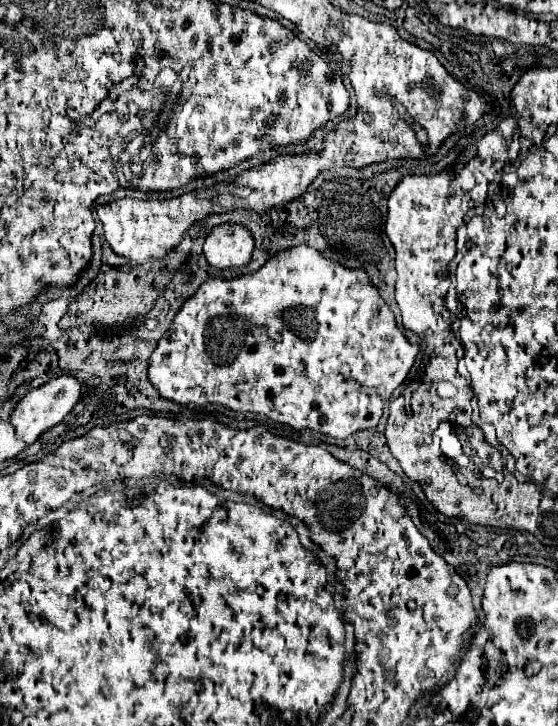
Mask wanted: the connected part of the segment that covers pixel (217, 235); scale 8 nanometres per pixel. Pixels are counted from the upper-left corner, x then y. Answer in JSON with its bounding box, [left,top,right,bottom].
[203,223,253,269]

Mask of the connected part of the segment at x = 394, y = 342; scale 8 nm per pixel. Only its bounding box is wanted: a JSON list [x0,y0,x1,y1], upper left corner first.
[147,245,421,439]

